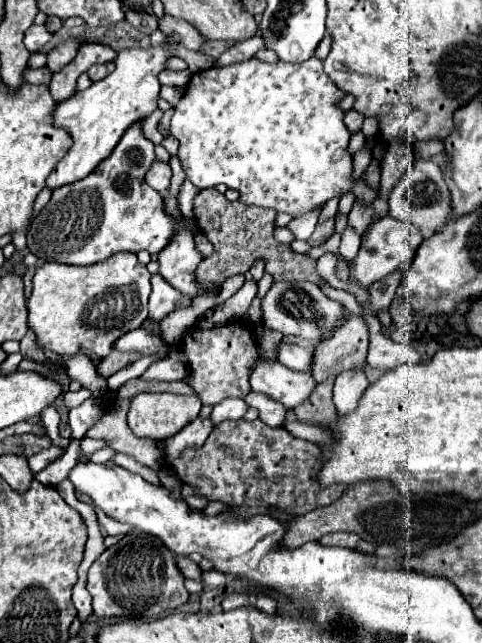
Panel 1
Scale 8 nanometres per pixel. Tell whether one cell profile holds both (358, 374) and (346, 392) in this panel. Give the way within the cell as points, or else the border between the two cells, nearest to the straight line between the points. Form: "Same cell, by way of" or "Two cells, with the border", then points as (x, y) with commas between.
Same cell, by way of (355, 383)

